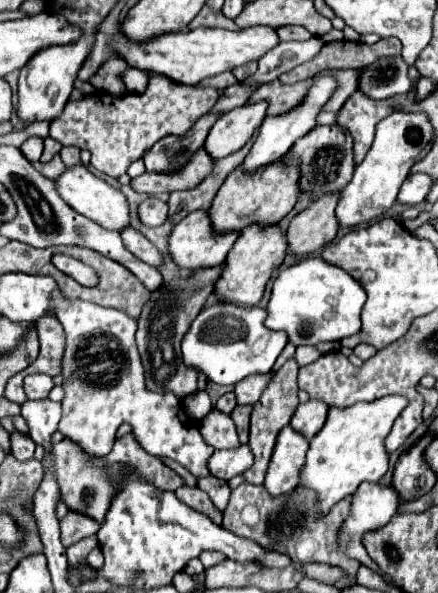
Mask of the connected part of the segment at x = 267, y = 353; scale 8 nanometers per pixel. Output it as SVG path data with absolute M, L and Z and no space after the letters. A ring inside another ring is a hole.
M224 302L204 308L182 338L184 364L202 372L208 380L220 386L232 386L246 376L270 372L272 364L286 346L286 334L270 332L262 324L262 318L266 318L266 310L262 308L246 308Z

